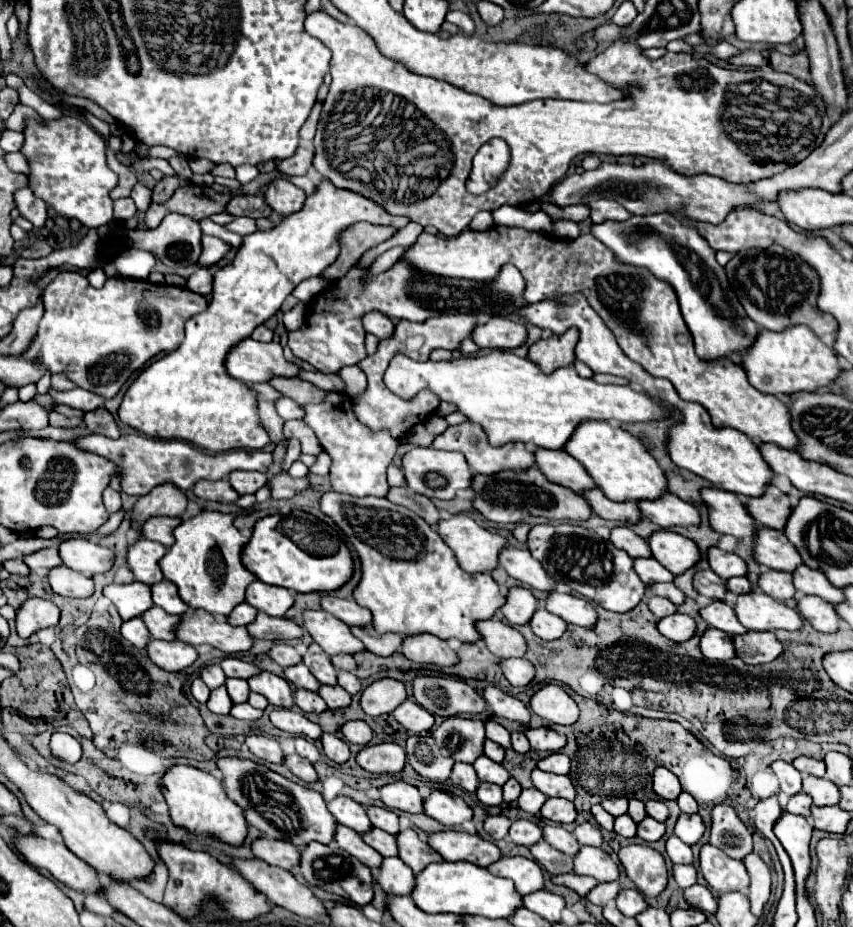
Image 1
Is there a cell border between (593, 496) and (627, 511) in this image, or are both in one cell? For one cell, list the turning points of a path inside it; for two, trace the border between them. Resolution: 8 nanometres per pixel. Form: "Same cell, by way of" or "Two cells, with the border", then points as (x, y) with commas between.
Same cell, by way of (610, 509)

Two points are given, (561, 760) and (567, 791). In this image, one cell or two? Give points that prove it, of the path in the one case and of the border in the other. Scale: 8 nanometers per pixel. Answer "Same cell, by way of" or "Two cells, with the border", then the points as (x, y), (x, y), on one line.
Two cells, with the border (537, 767), (541, 770), (544, 770), (545, 772), (552, 772), (560, 775), (568, 775)

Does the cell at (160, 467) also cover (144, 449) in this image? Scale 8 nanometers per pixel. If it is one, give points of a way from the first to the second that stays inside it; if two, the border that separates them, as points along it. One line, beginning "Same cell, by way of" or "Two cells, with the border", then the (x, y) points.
Same cell, by way of (154, 456)

